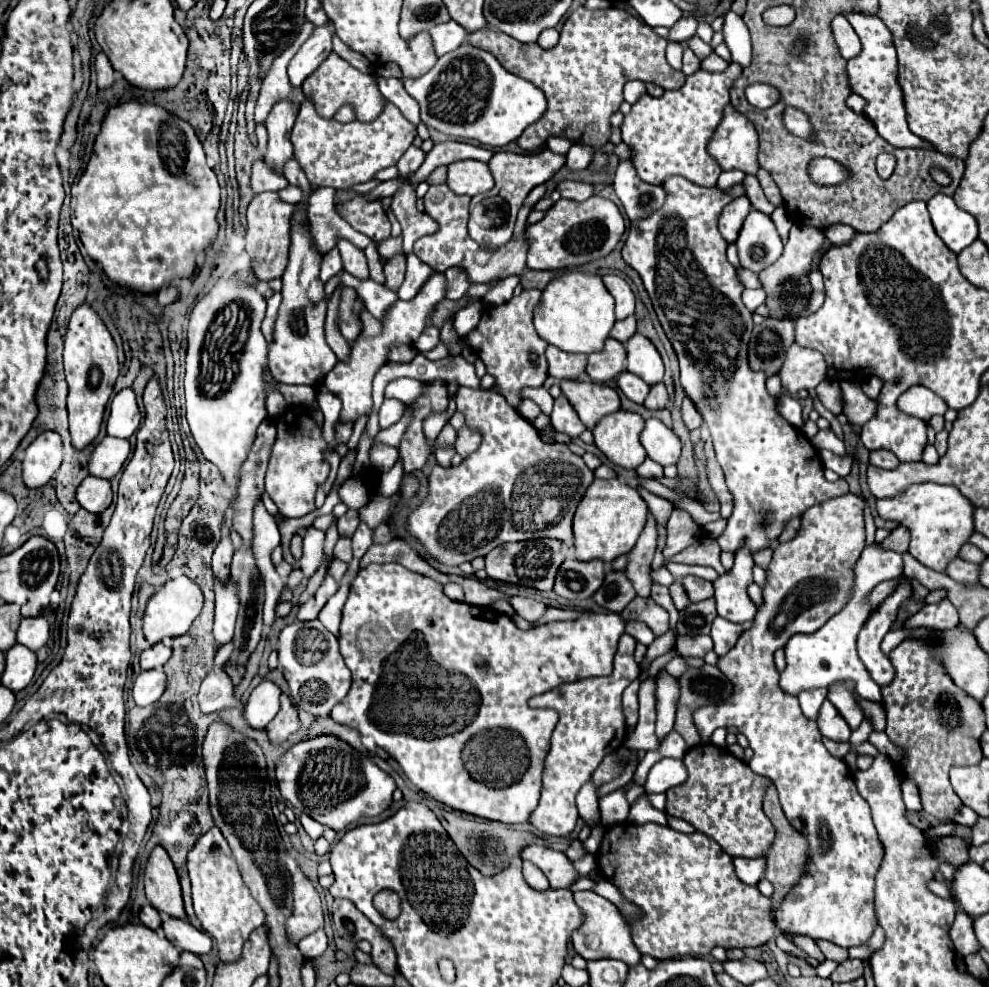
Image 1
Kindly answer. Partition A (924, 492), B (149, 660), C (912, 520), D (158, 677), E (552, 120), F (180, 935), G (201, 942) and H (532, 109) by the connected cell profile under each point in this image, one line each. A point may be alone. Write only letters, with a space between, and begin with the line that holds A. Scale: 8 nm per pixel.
A C
B
D
E
F G
H

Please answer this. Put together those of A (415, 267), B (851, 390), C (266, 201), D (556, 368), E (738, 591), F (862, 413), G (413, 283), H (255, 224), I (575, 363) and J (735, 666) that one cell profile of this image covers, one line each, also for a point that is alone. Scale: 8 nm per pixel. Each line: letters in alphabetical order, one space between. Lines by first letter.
A G
B F
C H
D I
E
J

